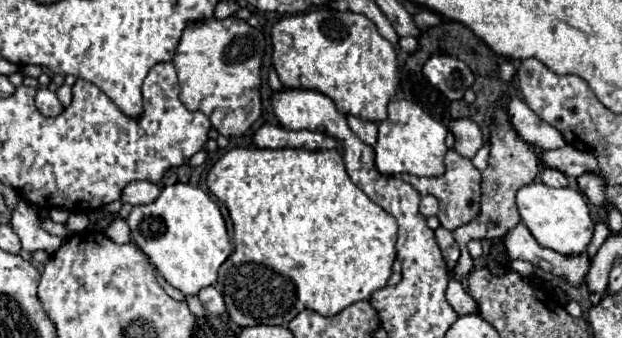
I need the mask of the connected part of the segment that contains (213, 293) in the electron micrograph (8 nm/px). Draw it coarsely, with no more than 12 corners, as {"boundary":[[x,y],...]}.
{"boundary":[[216,287],[198,293],[210,315],[222,315],[226,305]]}

